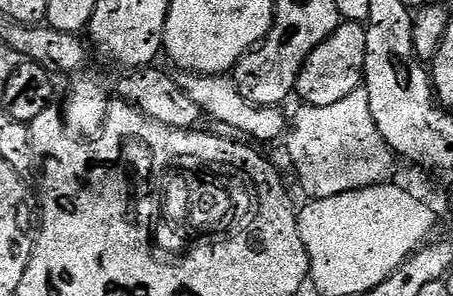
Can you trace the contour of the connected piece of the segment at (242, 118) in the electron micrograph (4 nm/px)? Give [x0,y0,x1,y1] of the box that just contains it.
[177,72,288,144]

